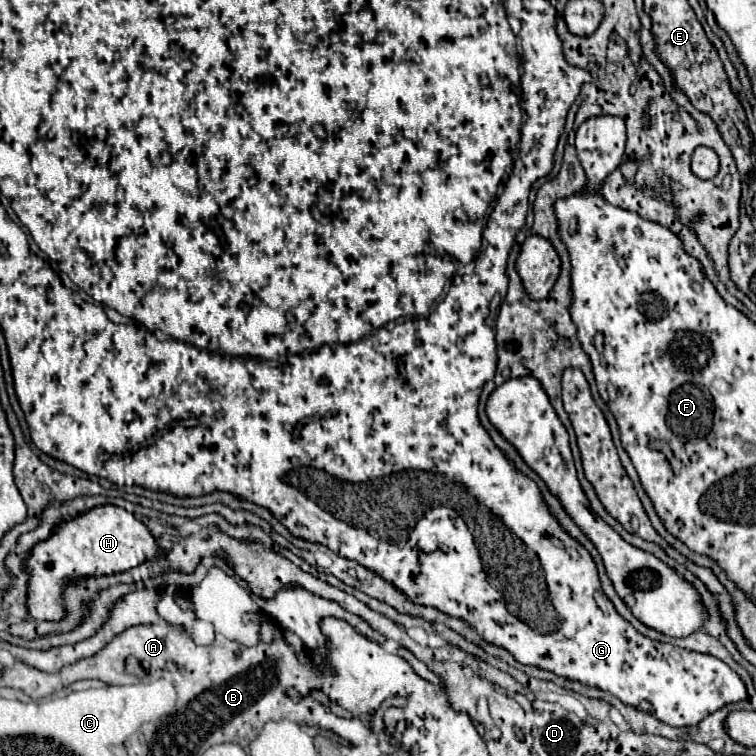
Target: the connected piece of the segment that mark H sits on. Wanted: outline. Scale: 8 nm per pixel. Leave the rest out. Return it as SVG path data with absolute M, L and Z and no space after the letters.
M94 507L94 511L84 511L74 519L66 519L66 523L58 523L58 527L54 527L46 543L36 543L34 551L30 551L26 559L28 615L40 621L58 621L64 617L60 595L66 581L86 575L122 573L154 557L156 551L154 537L146 525L136 515L122 511L122 507Z

